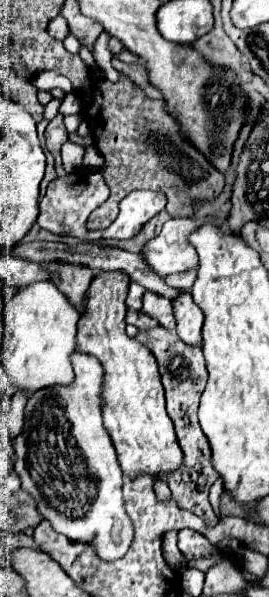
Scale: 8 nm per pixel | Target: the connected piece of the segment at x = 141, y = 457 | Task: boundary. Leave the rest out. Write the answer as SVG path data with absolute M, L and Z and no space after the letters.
M99 272L93 276L89 284L89 292L85 296L85 312L81 314L81 320L77 324L77 348L81 348L81 352L85 354L95 356L103 366L103 390L101 390L103 420L113 440L113 446L117 450L123 474L129 478L135 478L137 474L147 472L153 478L157 478L169 470L179 468L183 460L183 452L177 444L173 422L165 412L165 396L163 396L165 390L161 384L157 362L153 360L153 354L149 352L149 348L145 348L141 342L125 334L127 292L129 292L129 276L125 276L125 272Z

